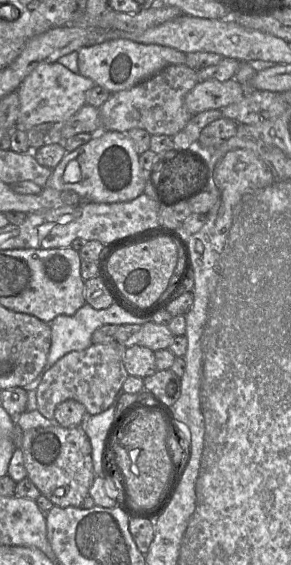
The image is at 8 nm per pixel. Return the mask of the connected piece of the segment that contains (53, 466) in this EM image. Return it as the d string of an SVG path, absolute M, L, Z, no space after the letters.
M53 425L31 429L20 436L20 448L27 477L42 496L49 499L54 506L61 508L81 507L95 479L92 446L83 425L77 427Z

